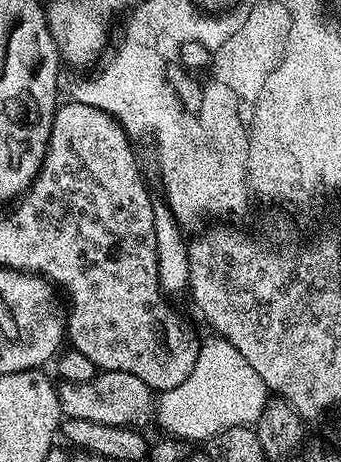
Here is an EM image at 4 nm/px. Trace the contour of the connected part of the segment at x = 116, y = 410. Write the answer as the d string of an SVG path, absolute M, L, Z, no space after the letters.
M109 369L97 372L96 377L89 382L65 381L59 386L60 412L67 419L87 419L89 423L102 423L110 427L144 427L144 424L153 420L156 412L157 394L138 375L130 375L130 371L110 371Z

